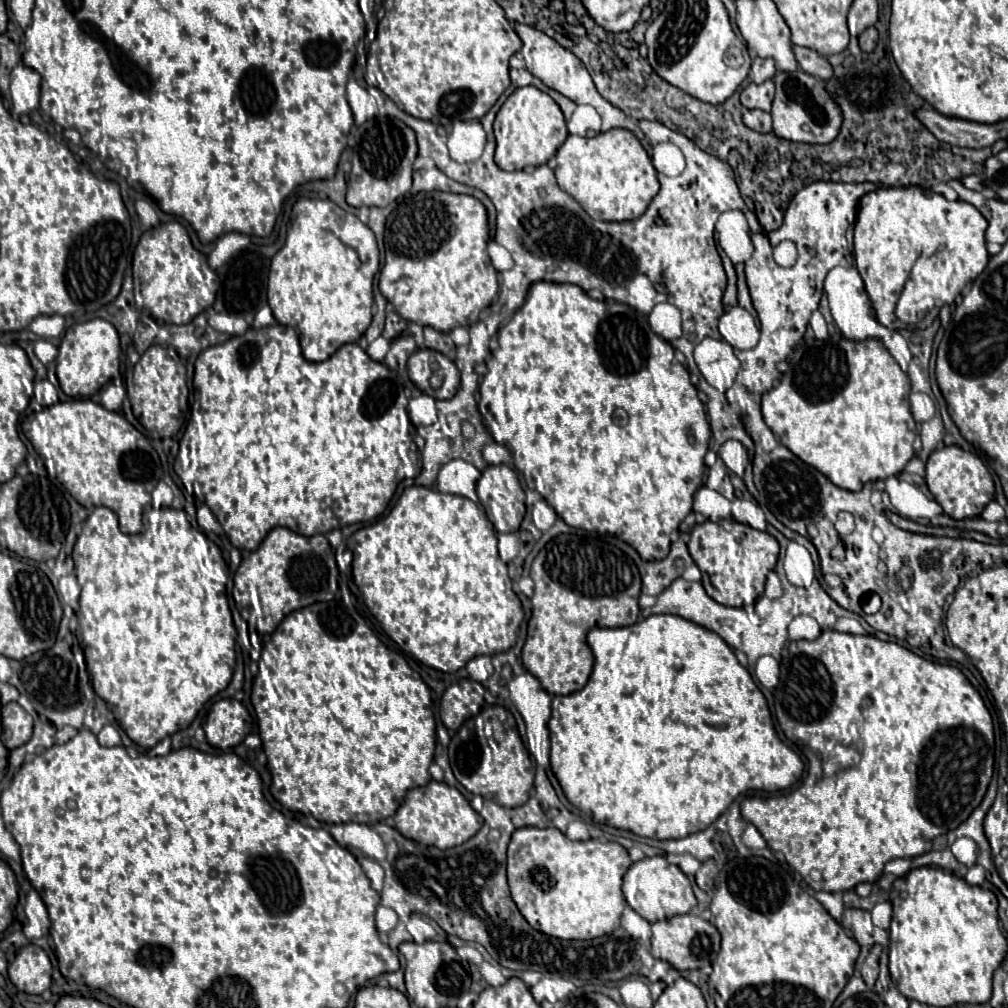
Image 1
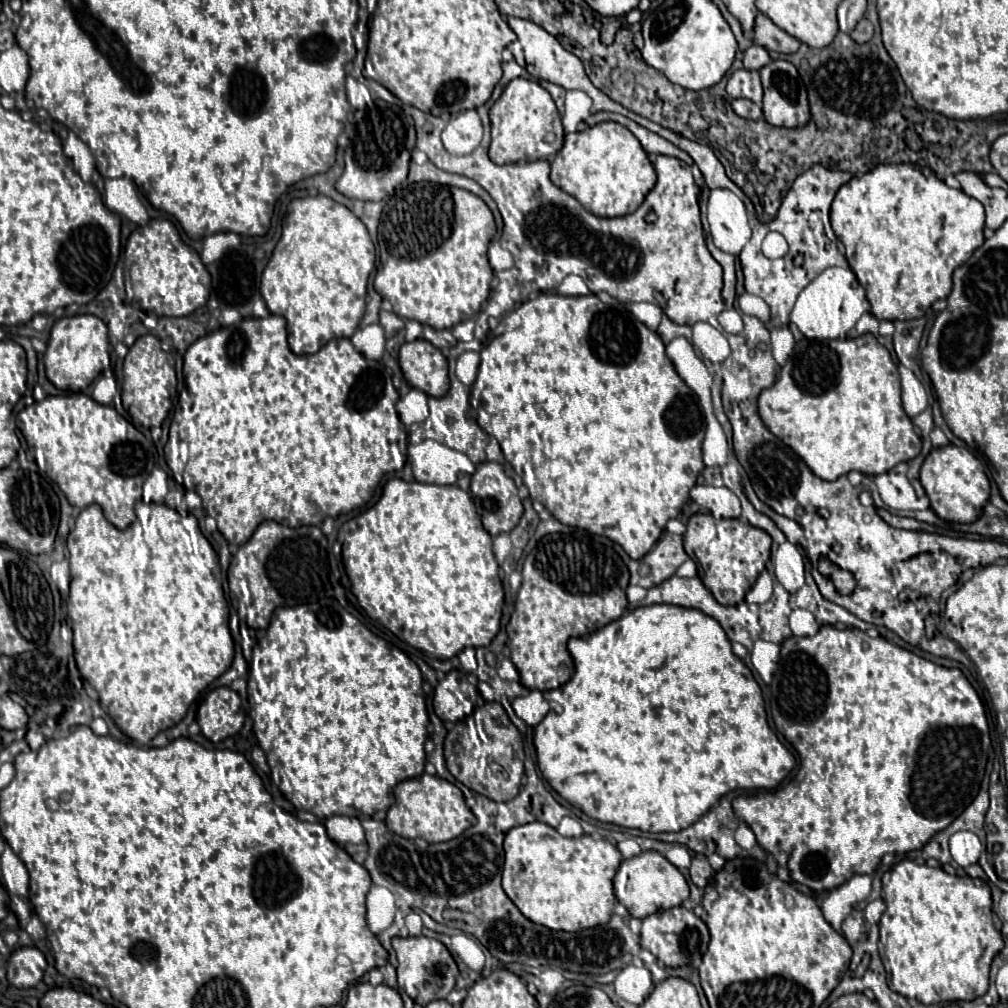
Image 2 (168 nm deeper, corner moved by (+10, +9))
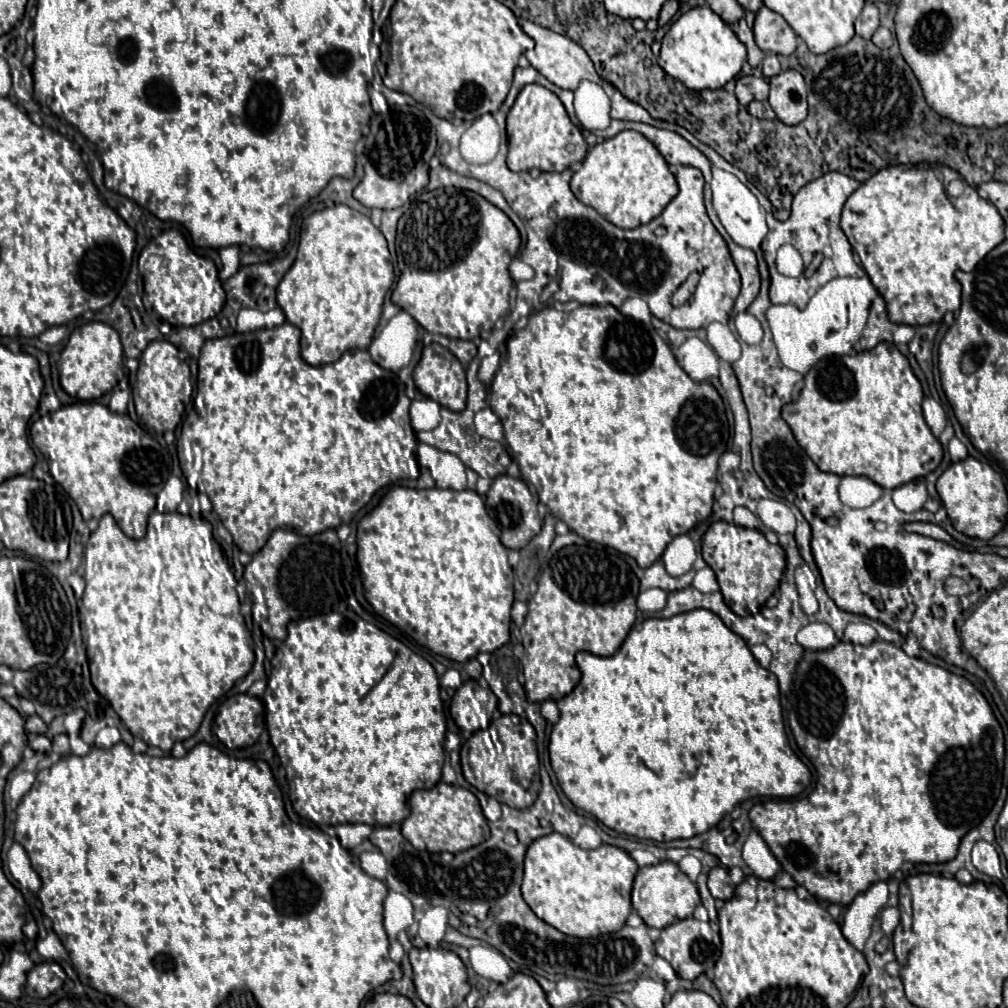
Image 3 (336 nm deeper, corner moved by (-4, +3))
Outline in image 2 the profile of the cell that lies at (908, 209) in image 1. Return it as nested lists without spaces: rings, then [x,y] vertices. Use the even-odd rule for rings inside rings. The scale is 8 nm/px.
[[[878,165],[874,171],[862,175],[862,177],[852,177],[846,185],[840,187],[840,191],[836,193],[834,197],[834,203],[832,203],[832,211],[830,211],[830,221],[832,221],[832,229],[836,233],[836,237],[844,243],[846,247],[846,259],[848,259],[848,265],[852,267],[852,271],[856,273],[858,281],[862,283],[864,291],[866,291],[866,299],[870,301],[872,305],[872,313],[876,315],[878,320],[912,320],[916,317],[922,317],[924,311],[936,301],[936,299],[944,299],[950,295],[952,291],[952,271],[956,267],[960,267],[962,263],[966,263],[970,259],[970,255],[984,243],[984,207],[980,201],[976,201],[974,197],[966,195],[964,191],[960,189],[950,189],[946,187],[940,179],[936,179],[934,175],[932,177],[924,177],[922,171],[918,171],[916,165]]]

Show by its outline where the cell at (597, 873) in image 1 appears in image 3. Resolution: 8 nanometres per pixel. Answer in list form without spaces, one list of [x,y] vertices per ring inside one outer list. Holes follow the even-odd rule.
[[[550,833],[546,837],[536,839],[528,851],[524,861],[524,883],[522,883],[522,895],[528,907],[548,925],[556,927],[558,931],[572,935],[572,937],[596,937],[602,933],[620,931],[632,913],[632,891],[633,881],[638,871],[636,861],[622,849],[612,845],[600,845],[594,851],[584,851],[578,845],[574,845],[568,837],[560,833]]]

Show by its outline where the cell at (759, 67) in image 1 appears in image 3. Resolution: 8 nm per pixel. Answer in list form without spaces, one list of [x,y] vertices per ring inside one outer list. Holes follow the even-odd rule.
[[[766,55],[764,61],[762,61],[762,73],[766,79],[778,75],[782,71],[782,65],[780,65],[780,59],[776,55]]]

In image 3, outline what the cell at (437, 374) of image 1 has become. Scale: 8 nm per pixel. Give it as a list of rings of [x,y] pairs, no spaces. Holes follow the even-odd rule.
[[[432,343],[432,345],[424,347],[422,359],[418,361],[418,365],[414,369],[414,383],[422,395],[438,401],[442,407],[446,407],[450,411],[460,411],[466,405],[466,389],[468,389],[466,373],[462,369],[460,361],[456,361],[456,357],[440,343]]]

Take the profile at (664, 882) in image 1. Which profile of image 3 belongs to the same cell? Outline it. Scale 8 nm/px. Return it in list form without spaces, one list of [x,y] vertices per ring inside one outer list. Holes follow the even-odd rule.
[[[662,861],[658,865],[638,869],[632,889],[632,903],[634,903],[634,911],[642,917],[642,921],[648,927],[664,929],[680,919],[688,919],[694,907],[700,903],[700,893],[698,887],[678,869],[676,863]]]

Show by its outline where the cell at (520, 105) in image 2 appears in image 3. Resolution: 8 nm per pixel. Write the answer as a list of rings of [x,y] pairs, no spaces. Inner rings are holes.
[[[526,85],[512,105],[508,119],[508,167],[512,171],[564,171],[586,157],[588,145],[582,131],[570,121],[562,101],[542,85]]]

